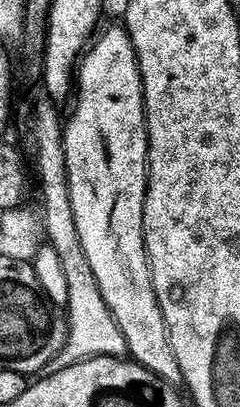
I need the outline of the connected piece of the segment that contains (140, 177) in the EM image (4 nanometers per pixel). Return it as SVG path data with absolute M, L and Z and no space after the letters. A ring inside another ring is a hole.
M116 24L102 30L95 35L96 43L94 38L78 59L74 70L72 115L68 123L62 126L70 208L74 208L74 228L78 228L82 252L86 252L86 260L94 271L94 280L98 280L98 292L102 292L102 300L106 300L106 308L116 322L122 346L124 342L128 349L125 350L127 357L157 374L164 382L180 384L184 377L178 368L178 356L174 356L174 348L170 348L166 324L150 276L148 253L144 247L142 212L144 188L148 181L148 124L144 121L144 85L140 82L140 65L136 63L136 50L123 25Z

